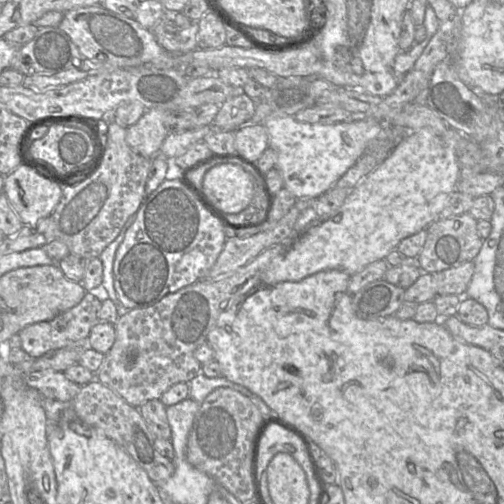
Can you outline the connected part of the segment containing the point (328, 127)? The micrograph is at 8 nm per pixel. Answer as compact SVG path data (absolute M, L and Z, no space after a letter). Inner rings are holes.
M293 116L267 117L263 122L269 136L269 147L277 153L275 168L280 172L283 186L297 199L316 199L331 187L361 158L369 143L384 129L378 119L366 116L363 119L335 124L305 123Z

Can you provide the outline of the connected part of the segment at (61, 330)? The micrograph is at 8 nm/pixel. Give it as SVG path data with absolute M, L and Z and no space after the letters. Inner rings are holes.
M86 292L76 306L58 314L51 320L28 325L19 331L21 348L31 357L38 358L48 351L64 348L75 342L87 341L92 326L99 321L97 314L101 303L94 295Z

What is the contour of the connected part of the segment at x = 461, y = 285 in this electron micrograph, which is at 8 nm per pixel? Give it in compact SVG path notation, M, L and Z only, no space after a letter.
M473 261L438 273L432 273L437 295L465 296L465 291L474 274Z

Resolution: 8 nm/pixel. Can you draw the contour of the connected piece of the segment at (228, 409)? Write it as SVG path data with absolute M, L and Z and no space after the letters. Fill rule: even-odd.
M219 387L208 394L200 404L188 435L187 461L225 487L241 503L253 500L250 474L253 442L265 416L264 411L250 398L231 388Z

